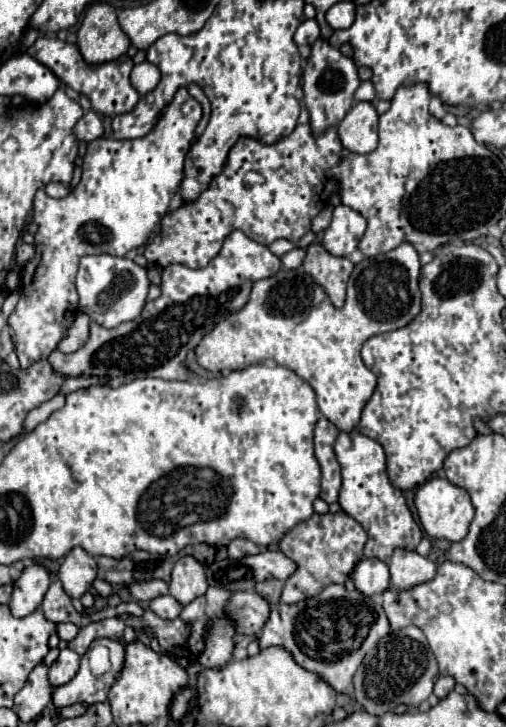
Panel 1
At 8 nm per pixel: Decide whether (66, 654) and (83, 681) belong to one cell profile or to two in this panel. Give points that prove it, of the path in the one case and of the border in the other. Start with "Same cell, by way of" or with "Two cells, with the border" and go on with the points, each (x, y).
Two cells, with the border (54, 688), (65, 685), (65, 683), (73, 680), (73, 677), (77, 675), (79, 670), (82, 656)

